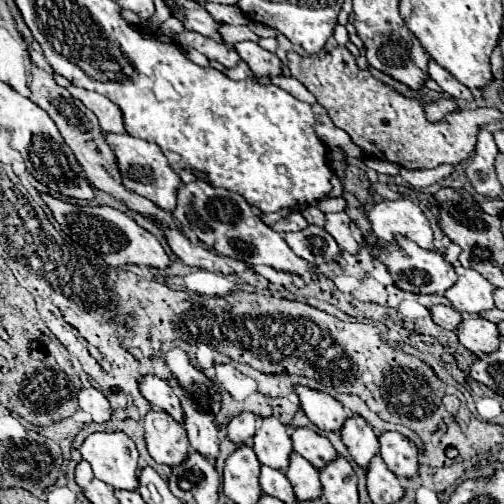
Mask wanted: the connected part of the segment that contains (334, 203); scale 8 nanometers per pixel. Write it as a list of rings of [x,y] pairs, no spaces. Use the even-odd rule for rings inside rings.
[[[340,196],[340,198],[326,198],[318,204],[318,208],[322,212],[342,212],[346,208],[346,200]]]

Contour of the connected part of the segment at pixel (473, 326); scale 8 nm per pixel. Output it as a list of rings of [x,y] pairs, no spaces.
[[[478,316],[464,318],[456,330],[456,336],[458,336],[460,344],[466,346],[476,356],[480,356],[482,352],[488,354],[488,352],[496,350],[496,344],[500,338],[496,324],[492,324],[484,318],[478,318]]]

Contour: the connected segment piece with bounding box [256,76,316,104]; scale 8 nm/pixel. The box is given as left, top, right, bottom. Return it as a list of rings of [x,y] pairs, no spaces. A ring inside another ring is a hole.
[[[258,76],[256,80],[258,80],[258,84],[274,84],[274,86],[290,92],[292,96],[296,96],[298,100],[302,100],[306,104],[314,104],[316,102],[316,98],[306,90],[306,86],[300,84],[292,76]]]

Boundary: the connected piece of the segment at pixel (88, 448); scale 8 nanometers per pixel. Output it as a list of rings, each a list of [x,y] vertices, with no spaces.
[[[94,432],[84,440],[80,452],[98,480],[122,490],[138,488],[138,450],[124,432]]]

